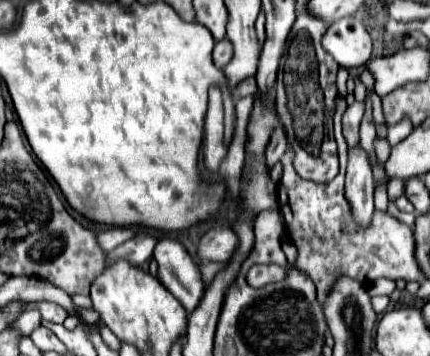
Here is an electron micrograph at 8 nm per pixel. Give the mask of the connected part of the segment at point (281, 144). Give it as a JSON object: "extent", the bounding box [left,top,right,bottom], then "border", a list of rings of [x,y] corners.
{"extent":[266,127,288,169],"border":[[[276,127],[272,139],[270,139],[270,145],[268,145],[268,151],[266,151],[266,159],[268,159],[268,169],[280,159],[280,155],[288,149],[288,141],[286,141],[286,131],[284,127]]]}

